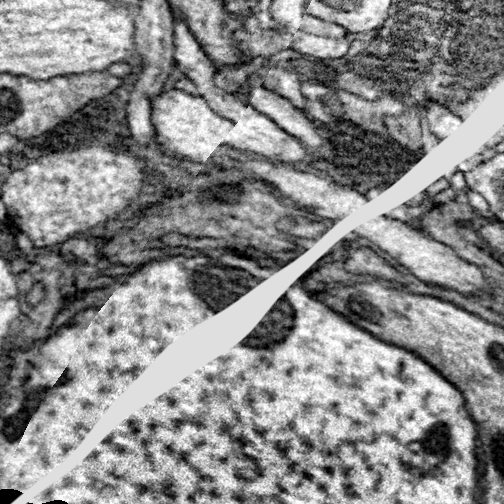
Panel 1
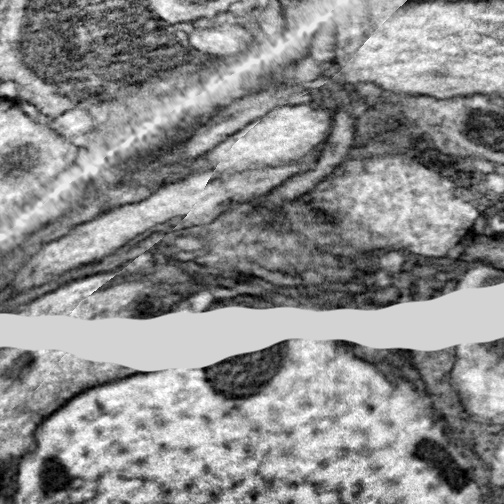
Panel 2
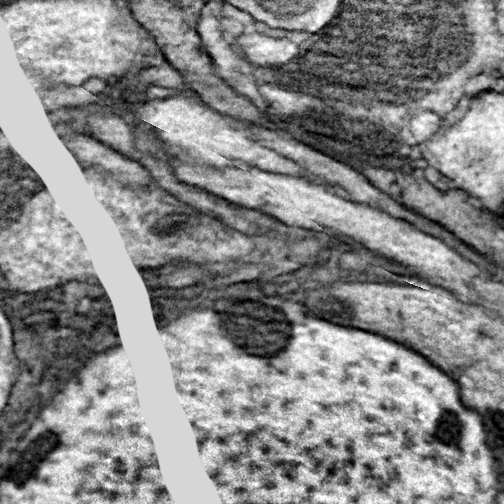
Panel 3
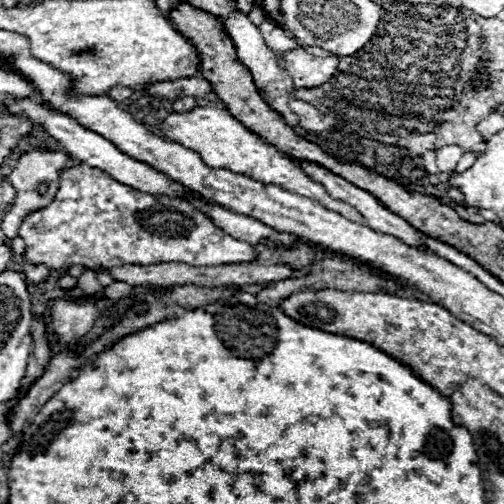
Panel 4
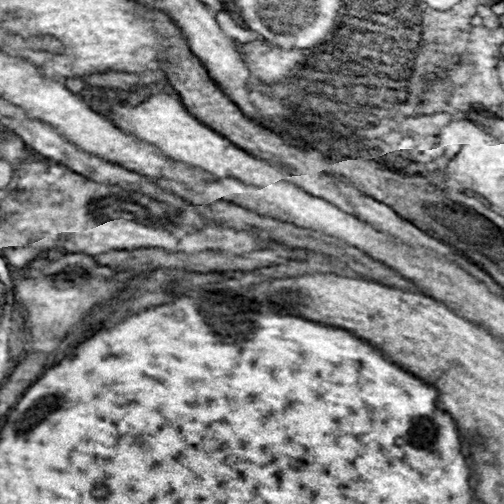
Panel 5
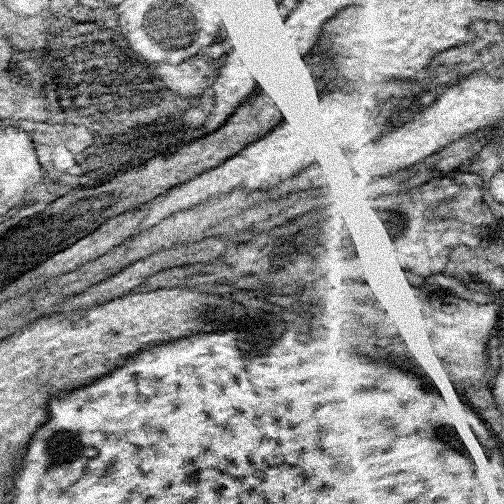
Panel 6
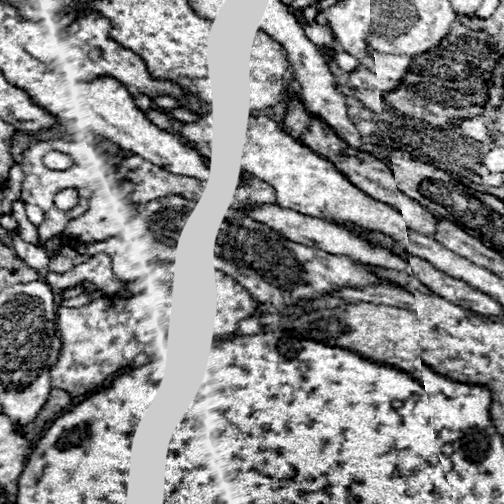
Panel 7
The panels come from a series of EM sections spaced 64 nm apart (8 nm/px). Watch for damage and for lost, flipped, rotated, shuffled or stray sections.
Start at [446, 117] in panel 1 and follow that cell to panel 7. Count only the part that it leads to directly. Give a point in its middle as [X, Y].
[498, 160]

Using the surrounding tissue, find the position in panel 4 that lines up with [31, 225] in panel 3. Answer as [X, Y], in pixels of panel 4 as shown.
[57, 201]

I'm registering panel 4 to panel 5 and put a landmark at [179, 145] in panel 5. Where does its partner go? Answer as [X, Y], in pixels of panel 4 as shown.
[224, 154]

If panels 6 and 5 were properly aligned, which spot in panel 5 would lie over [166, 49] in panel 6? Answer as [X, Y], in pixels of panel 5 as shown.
[295, 36]

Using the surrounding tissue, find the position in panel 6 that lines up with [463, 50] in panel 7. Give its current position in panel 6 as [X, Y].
[98, 55]

